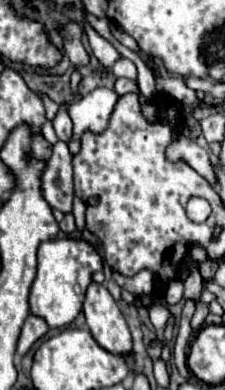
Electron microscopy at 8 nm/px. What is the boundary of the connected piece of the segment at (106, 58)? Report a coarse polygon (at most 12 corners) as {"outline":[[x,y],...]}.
{"outline":[[87,22],[93,54],[103,66],[113,68],[119,54]]}

